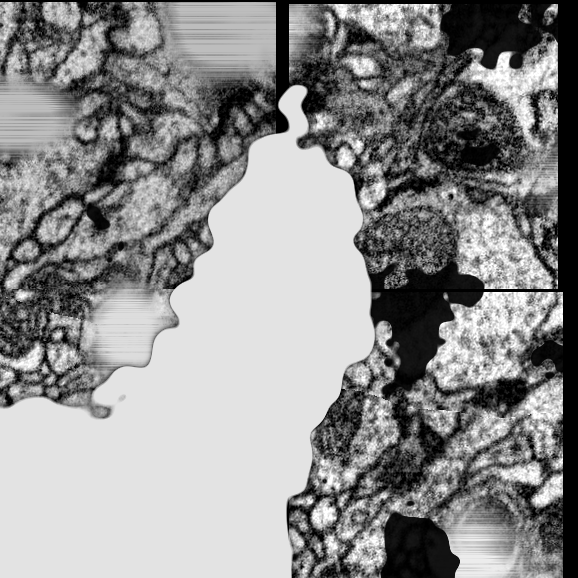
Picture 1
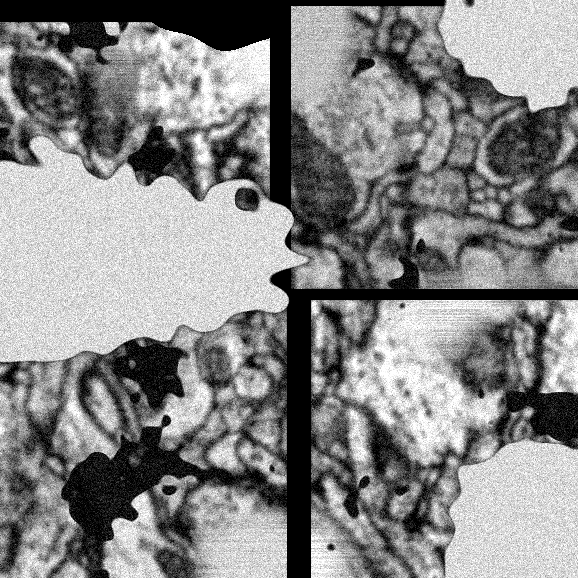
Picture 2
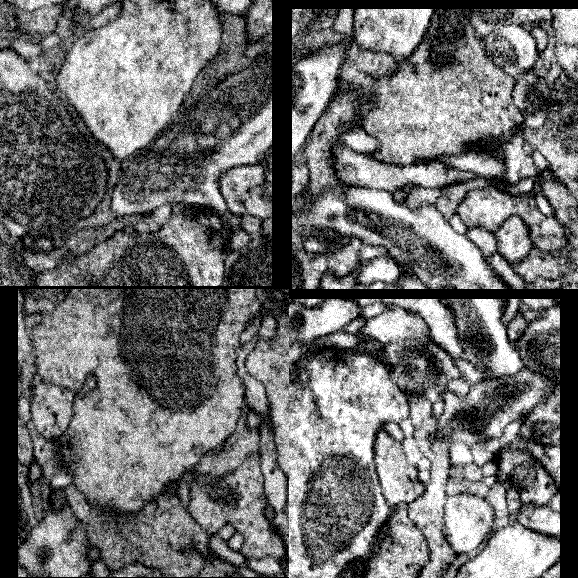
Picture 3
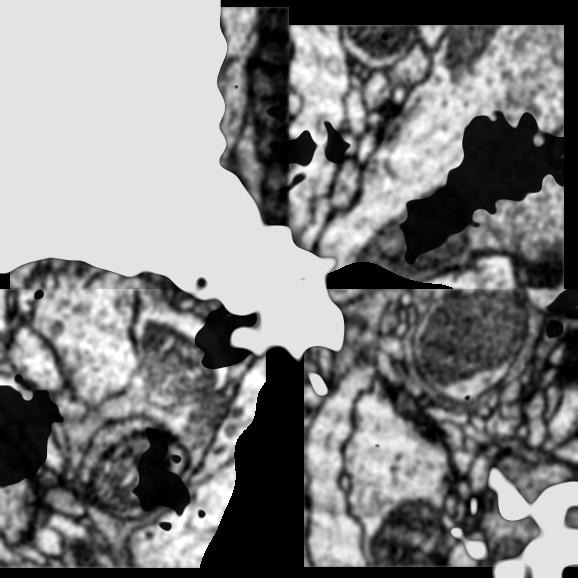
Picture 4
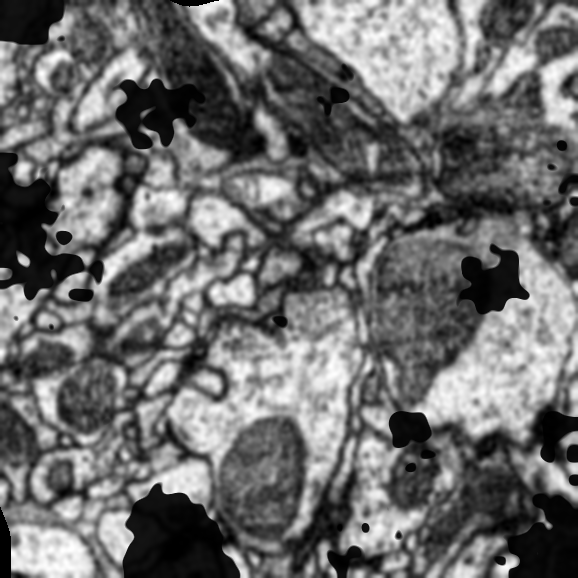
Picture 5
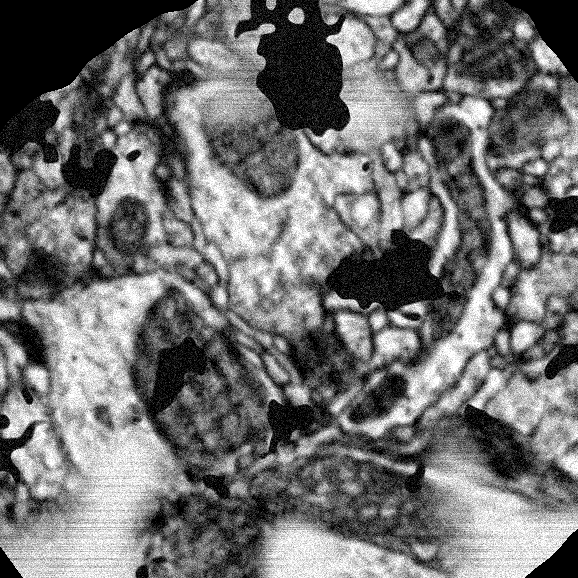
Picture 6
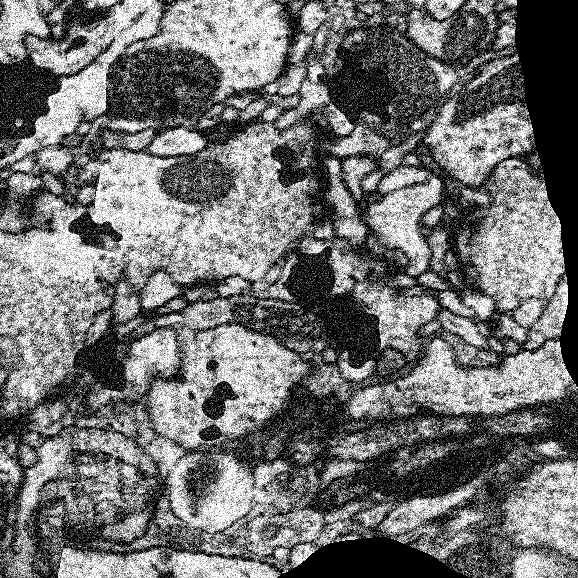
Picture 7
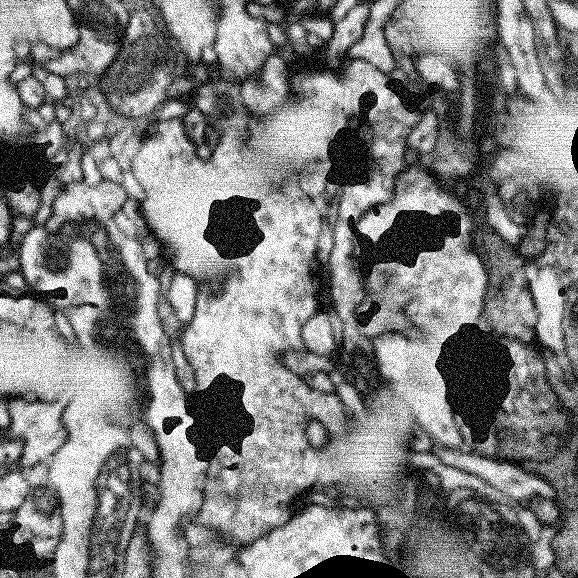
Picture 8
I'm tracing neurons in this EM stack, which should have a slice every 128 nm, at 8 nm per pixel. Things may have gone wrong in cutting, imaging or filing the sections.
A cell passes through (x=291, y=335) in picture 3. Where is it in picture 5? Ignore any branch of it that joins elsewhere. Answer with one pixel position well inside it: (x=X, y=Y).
(x=240, y=290)

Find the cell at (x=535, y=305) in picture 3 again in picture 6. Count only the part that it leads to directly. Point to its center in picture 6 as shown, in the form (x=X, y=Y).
(x=462, y=318)

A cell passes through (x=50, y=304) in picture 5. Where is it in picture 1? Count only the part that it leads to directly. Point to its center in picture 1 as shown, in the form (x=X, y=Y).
(x=132, y=210)

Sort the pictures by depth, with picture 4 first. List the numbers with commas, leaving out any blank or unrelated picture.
4, 7, 8, 2, 1, 5, 6, 3

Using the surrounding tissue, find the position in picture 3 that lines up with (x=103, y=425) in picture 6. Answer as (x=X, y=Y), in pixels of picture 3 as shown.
(x=83, y=339)

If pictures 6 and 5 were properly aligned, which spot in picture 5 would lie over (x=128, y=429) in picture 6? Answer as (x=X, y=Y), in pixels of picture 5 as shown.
(x=515, y=314)

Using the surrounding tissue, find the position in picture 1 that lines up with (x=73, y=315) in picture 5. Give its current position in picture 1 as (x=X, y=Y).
(x=61, y=253)

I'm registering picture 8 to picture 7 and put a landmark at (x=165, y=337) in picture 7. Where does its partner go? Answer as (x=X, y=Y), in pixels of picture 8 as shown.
(x=368, y=335)

